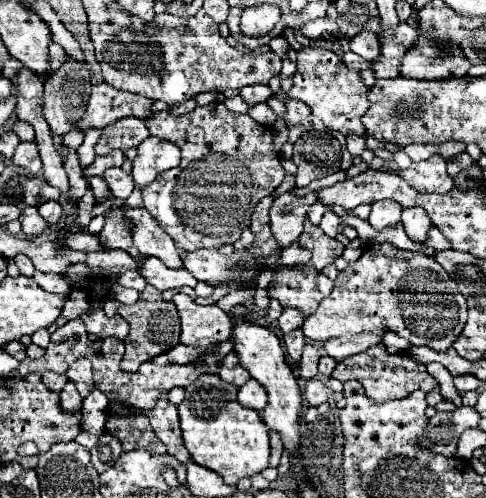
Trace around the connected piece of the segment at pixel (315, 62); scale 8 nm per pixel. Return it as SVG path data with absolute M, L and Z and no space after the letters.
M302 48L296 56L296 74L294 84L288 90L288 98L302 100L310 106L312 114L318 116L328 128L342 134L366 134L360 118L368 110L368 88L362 84L360 74L350 70L340 56L324 48Z

